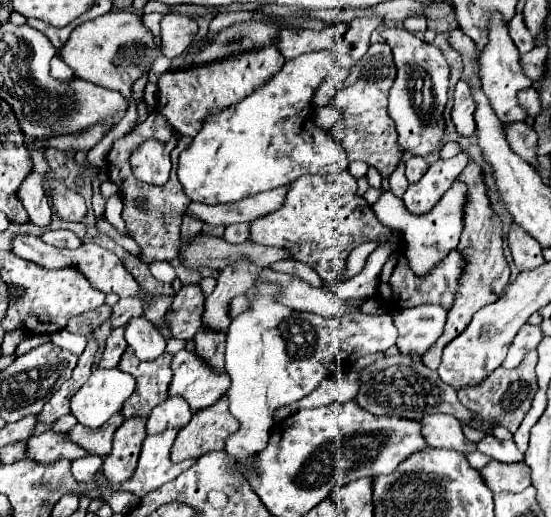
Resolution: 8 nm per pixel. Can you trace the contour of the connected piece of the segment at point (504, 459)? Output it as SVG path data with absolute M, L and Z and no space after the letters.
M490 433L476 445L478 451L490 455L492 459L500 461L500 463L518 463L522 461L522 453L518 451L516 443L510 441L498 441L496 437L492 437Z

